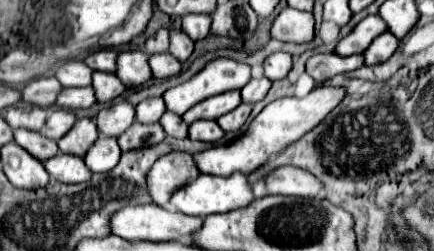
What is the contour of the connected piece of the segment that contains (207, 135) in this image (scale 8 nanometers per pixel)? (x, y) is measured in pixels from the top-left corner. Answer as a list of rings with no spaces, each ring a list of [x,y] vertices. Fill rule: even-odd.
[[[194,121],[190,125],[190,133],[188,137],[194,141],[206,141],[206,143],[216,143],[220,141],[224,135],[224,131],[220,129],[220,125],[216,121]]]

